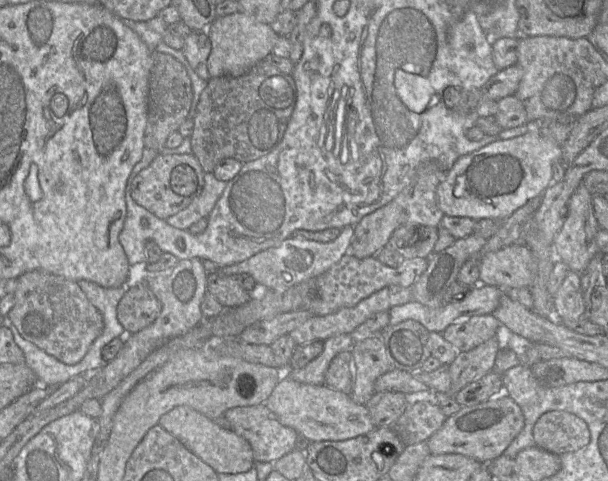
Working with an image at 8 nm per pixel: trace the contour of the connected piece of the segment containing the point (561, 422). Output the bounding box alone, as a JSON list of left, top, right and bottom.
[533,411,590,456]

